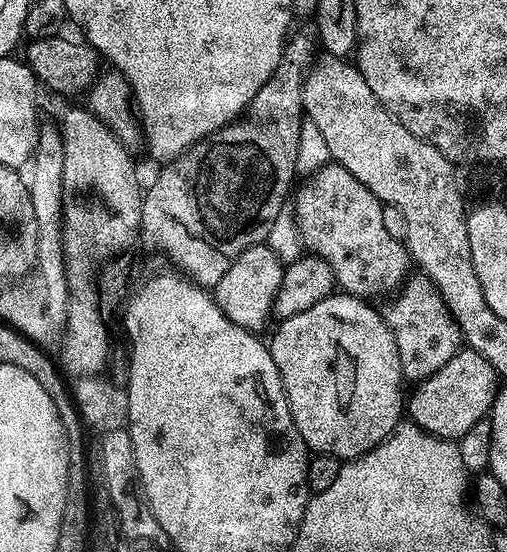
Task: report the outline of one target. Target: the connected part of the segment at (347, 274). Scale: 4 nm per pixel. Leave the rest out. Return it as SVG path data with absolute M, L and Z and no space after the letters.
M336 163L324 165L302 181L305 182L302 183L301 190L300 185L296 190L297 213L295 212L297 233L301 237L302 246L312 256L322 257L332 267L334 282L350 297L374 299L380 293L392 294L406 280L410 272L408 269L411 269L411 258L402 242L387 235L387 227L383 224L382 201L371 191L367 191L367 187L363 187L363 183L359 183L355 175L351 175L351 171Z

